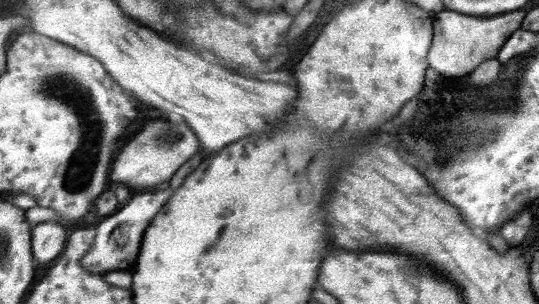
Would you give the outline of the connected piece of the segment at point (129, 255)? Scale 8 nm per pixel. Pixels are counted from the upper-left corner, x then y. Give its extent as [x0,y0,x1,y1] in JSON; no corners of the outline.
[80,190,173,272]

